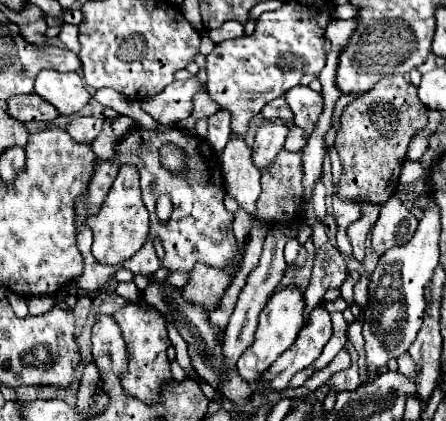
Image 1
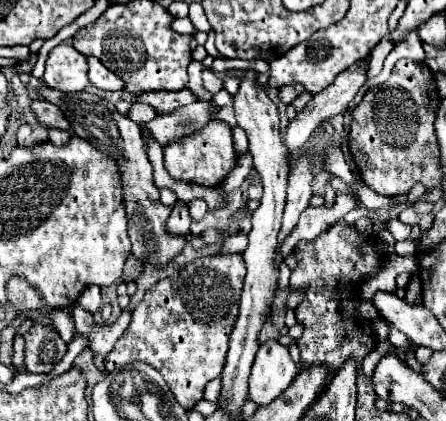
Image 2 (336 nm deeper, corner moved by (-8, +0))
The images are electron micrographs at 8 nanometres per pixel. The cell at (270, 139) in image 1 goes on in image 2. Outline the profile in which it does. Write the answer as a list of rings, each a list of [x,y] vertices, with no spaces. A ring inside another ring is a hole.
[[[356,62],[354,66],[350,66],[348,70],[344,70],[344,74],[340,74],[340,78],[336,78],[336,82],[332,82],[332,86],[328,86],[322,92],[314,94],[312,100],[306,104],[306,108],[302,112],[298,112],[296,118],[292,118],[288,122],[288,128],[284,132],[284,144],[286,144],[286,148],[290,152],[296,152],[300,146],[304,146],[308,142],[308,138],[312,136],[312,132],[324,120],[328,120],[328,118],[332,118],[336,114],[342,114],[348,108],[348,104],[354,100],[354,96],[358,94],[358,90],[364,86],[364,82],[366,82],[366,70],[362,70],[360,62]]]

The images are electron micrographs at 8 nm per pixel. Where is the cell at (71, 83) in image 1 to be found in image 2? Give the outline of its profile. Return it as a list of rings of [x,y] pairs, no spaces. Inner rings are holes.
[[[60,44],[50,52],[46,60],[44,82],[48,88],[54,88],[66,94],[82,92],[88,86],[86,72],[88,72],[86,56],[80,54],[74,46]]]

